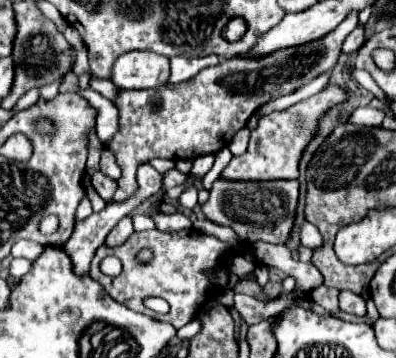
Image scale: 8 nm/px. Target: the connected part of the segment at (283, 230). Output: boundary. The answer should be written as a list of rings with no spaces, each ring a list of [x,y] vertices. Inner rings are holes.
[[[214,181],[210,199],[202,205],[202,213],[216,225],[232,227],[244,243],[284,243],[294,223],[298,201],[298,181],[260,181],[260,183],[232,183]]]

